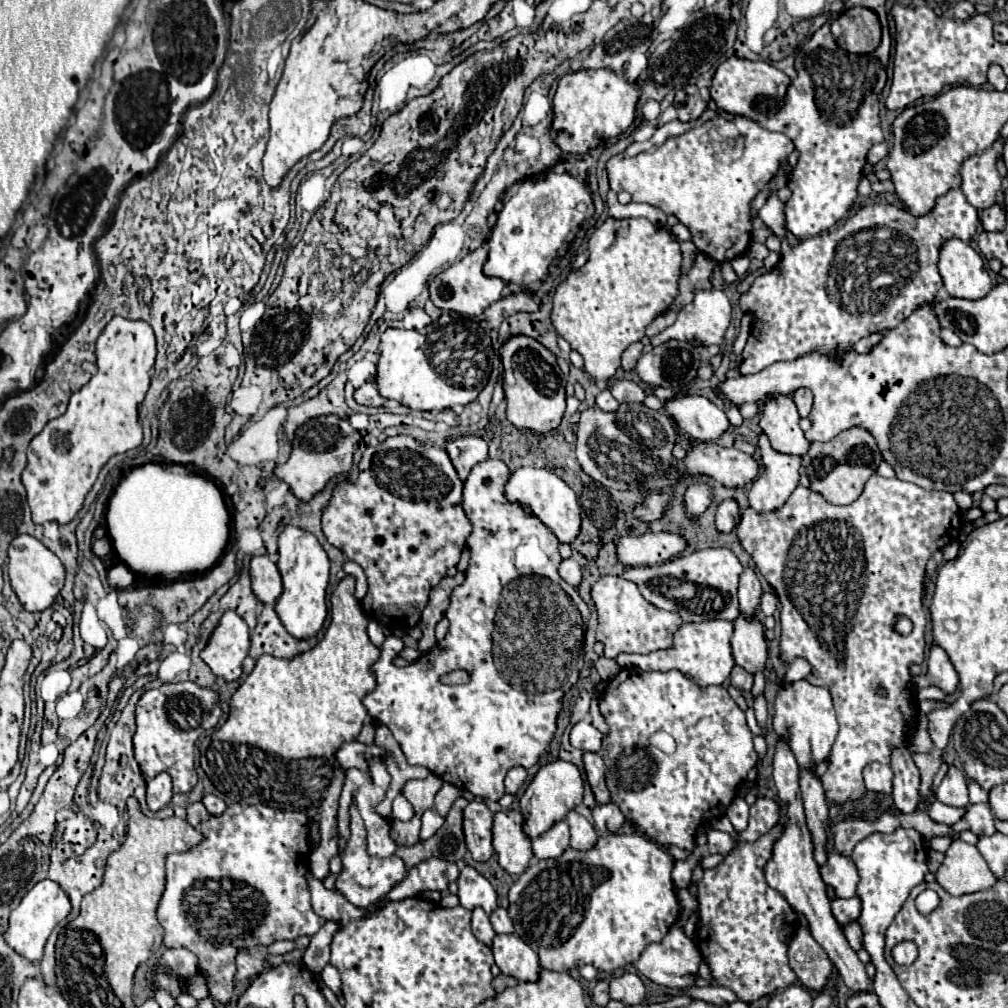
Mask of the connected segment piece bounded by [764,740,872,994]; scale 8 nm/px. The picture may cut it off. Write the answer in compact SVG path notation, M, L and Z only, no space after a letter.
M778 740L776 754L774 754L774 784L776 784L776 790L778 790L778 798L784 804L786 820L782 822L782 836L774 842L772 858L764 867L766 882L768 882L770 888L778 890L796 912L806 916L806 920L810 924L810 934L826 950L826 954L830 956L834 968L838 970L838 974L842 976L846 986L854 994L870 992L872 982L866 974L864 964L858 960L856 952L848 946L844 932L838 928L838 922L834 920L834 916L830 916L830 900L826 900L826 886L822 882L818 866L814 864L814 858L812 858L810 832L808 832L806 820L804 820L800 788L798 788L798 774L800 774L800 770L798 770L798 764L794 760L794 754L790 752L790 748L786 748L784 740Z

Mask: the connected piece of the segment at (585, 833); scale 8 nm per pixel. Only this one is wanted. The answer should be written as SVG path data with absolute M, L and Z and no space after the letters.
M570 810L566 816L566 822L570 826L570 846L574 850L590 850L596 844L596 830L590 824L590 820L586 820L582 814Z

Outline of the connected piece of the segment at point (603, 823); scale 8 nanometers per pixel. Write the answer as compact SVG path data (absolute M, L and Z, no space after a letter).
M614 802L596 804L596 808L592 810L592 818L594 818L594 826L600 832L616 832L624 824L624 814Z

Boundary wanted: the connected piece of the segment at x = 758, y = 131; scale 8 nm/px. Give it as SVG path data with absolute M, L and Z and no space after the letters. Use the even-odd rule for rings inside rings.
M716 116L714 120L708 120L706 124L692 128L686 134L668 138L654 152L640 152L632 158L620 154L612 156L606 164L606 172L610 190L624 190L632 196L632 202L646 202L660 208L664 214L674 214L690 230L692 242L696 244L698 252L710 256L716 262L730 262L732 258L744 254L750 244L750 200L772 180L776 170L780 168L780 162L784 162L792 150L794 144L788 136L760 128L754 120L724 120L722 116ZM712 130L716 130L718 136L712 136Z

